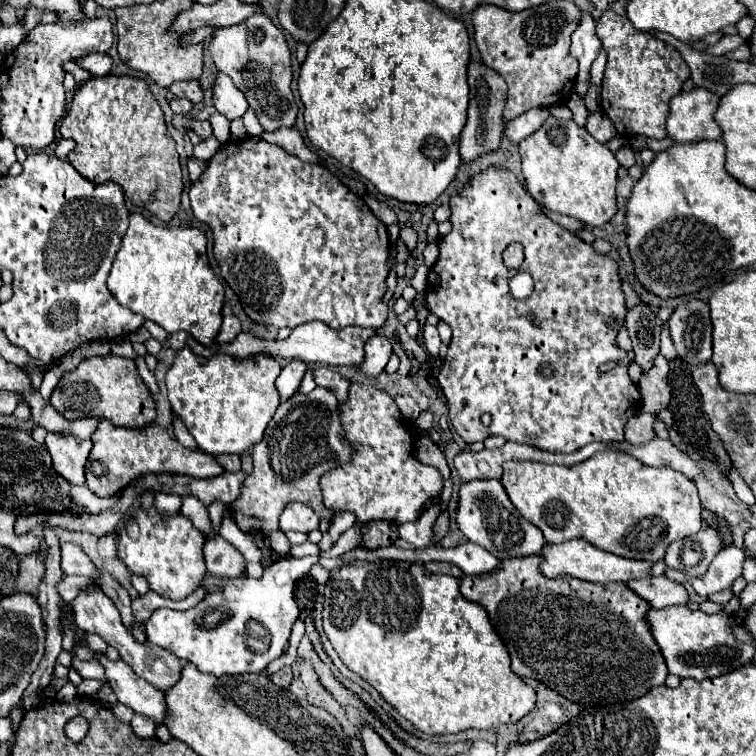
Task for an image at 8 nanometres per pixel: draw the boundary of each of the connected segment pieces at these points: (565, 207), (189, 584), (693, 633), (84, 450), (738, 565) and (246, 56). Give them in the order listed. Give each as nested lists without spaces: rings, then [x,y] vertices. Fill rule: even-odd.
[[[548,116],[540,130],[520,142],[520,160],[526,188],[548,210],[572,216],[588,226],[602,226],[616,214],[616,156],[600,142],[596,142],[586,128],[578,126],[574,120],[560,122],[554,116]]]
[[[154,506],[150,510],[138,508],[132,516],[126,518],[124,526],[116,530],[116,538],[118,558],[128,566],[132,574],[144,576],[148,580],[150,590],[164,598],[186,598],[192,590],[198,588],[200,580],[206,576],[202,552],[206,536],[180,512],[172,516],[162,516],[154,510]]]
[[[668,606],[660,610],[650,608],[646,620],[656,644],[660,644],[668,672],[680,678],[714,678],[748,664],[754,656],[754,642],[748,638],[750,634],[744,626],[736,624],[732,616],[716,614],[714,618],[714,614],[708,616],[700,610],[692,612],[688,606]]]
[[[46,434],[44,446],[52,456],[52,468],[64,478],[74,478],[74,486],[82,486],[86,480],[84,466],[88,462],[92,442],[78,440],[74,436]]]
[[[728,546],[728,548],[722,548],[720,554],[710,562],[710,568],[704,576],[690,578],[680,570],[666,568],[664,578],[674,582],[688,582],[698,596],[710,596],[714,592],[730,588],[732,582],[742,576],[742,560],[744,560],[744,552],[740,548]]]
[[[258,12],[252,18],[236,26],[216,26],[210,38],[208,52],[216,68],[228,74],[234,86],[244,94],[246,102],[258,114],[258,120],[264,130],[272,132],[280,126],[292,128],[296,124],[296,102],[292,94],[292,66],[290,50],[284,40],[284,34],[272,24],[266,12]]]

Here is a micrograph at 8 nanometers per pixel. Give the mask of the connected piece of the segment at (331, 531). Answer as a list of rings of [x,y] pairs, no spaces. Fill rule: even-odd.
[[[343,512],[342,514],[334,516],[330,522],[328,532],[324,532],[324,538],[322,538],[322,542],[318,546],[322,550],[330,550],[340,535],[350,528],[350,521],[355,520],[356,518],[351,512]]]

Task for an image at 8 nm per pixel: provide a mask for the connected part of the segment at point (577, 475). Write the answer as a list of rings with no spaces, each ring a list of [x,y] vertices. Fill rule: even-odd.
[[[602,450],[602,452],[596,452],[592,458],[576,464],[576,466],[558,466],[558,464],[542,464],[542,462],[506,462],[504,464],[504,476],[502,476],[502,484],[512,500],[512,504],[516,506],[516,510],[532,524],[536,524],[542,532],[544,532],[544,538],[546,542],[552,542],[552,544],[558,544],[558,542],[566,542],[566,540],[572,540],[572,538],[580,538],[580,532],[582,532],[582,538],[586,538],[590,544],[598,546],[600,550],[606,550],[606,552],[612,552],[612,554],[618,554],[618,556],[624,556],[624,558],[634,558],[634,560],[648,560],[648,562],[658,562],[664,558],[666,554],[666,548],[674,542],[674,540],[682,540],[682,538],[688,538],[692,534],[696,534],[700,528],[702,528],[702,506],[700,506],[700,498],[698,498],[698,490],[696,490],[696,484],[686,478],[684,474],[672,470],[672,468],[660,468],[660,466],[646,466],[642,462],[638,462],[634,456],[622,452],[622,450]]]

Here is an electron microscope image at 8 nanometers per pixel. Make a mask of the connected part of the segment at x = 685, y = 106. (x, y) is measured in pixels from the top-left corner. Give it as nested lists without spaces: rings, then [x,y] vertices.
[[[694,88],[690,92],[676,94],[668,106],[666,136],[676,144],[720,140],[722,130],[714,122],[714,110],[718,106],[716,94]]]

